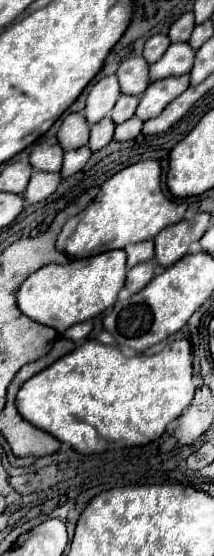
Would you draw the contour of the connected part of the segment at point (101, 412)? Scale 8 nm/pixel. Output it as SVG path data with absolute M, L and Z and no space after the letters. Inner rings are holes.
M89 339L77 351L57 359L49 369L43 369L41 375L25 381L17 393L17 409L31 425L69 443L75 451L83 455L103 453L113 447L135 447L155 441L165 431L167 423L179 417L193 399L195 387L191 379L193 367L187 339L173 341L161 353L151 357L125 357L117 347Z

